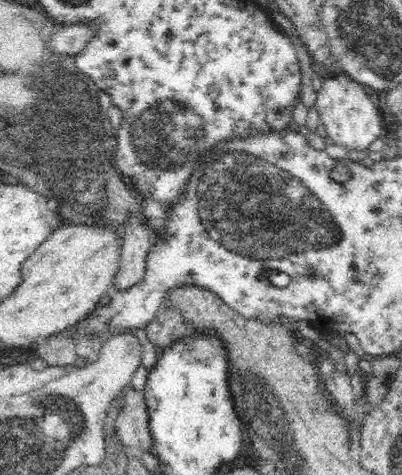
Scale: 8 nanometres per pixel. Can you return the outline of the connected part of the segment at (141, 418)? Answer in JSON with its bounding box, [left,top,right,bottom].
[115,384,154,454]

